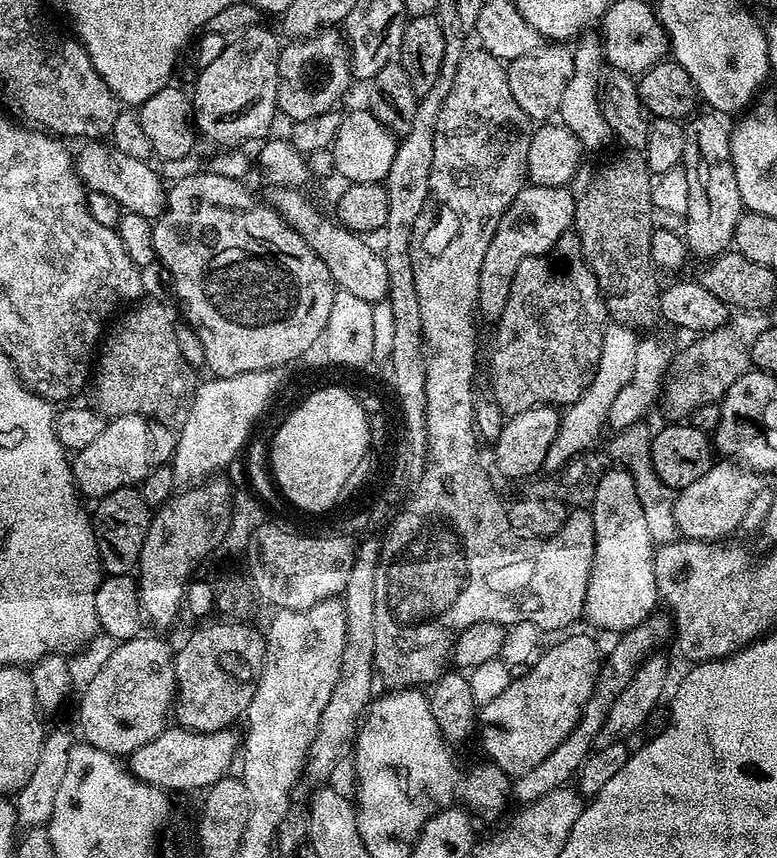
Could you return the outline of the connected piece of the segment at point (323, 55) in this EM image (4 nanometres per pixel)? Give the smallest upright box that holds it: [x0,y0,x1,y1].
[277,30,352,122]

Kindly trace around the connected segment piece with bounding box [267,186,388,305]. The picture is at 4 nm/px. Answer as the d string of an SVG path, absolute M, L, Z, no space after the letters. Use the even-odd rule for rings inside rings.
M272 186L267 190L269 191L267 203L275 208L277 214L304 239L306 246L310 246L310 250L314 250L314 254L322 258L322 262L326 264L326 270L330 270L332 280L339 291L355 294L357 298L362 298L370 305L383 301L387 297L386 262L377 249L375 252L364 241L367 239L363 235L340 227L335 219L326 220L295 187Z

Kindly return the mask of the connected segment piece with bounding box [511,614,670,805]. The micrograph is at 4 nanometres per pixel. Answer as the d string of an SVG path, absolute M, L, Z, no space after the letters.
M653 614L638 626L630 629L629 632L623 633L617 639L620 641L609 652L606 652L600 665L600 672L596 675L594 690L590 694L590 698L586 698L586 706L582 710L574 730L570 730L570 734L566 734L566 738L562 742L558 742L558 746L554 746L554 750L550 754L546 754L546 758L542 758L542 762L538 762L538 766L534 766L534 770L526 770L526 774L515 777L514 783L511 785L511 795L515 798L517 796L521 805L532 804L538 798L550 794L550 790L565 787L571 781L568 779L571 776L573 779L579 773L580 767L584 765L588 755L597 747L600 731L610 714L610 709L614 706L614 701L620 697L622 690L626 690L626 686L630 686L630 678L634 678L634 674L639 670L641 664L648 659L650 654L659 649L656 647L666 643L667 640L669 643L670 620L667 615L664 615L665 617L660 615Z

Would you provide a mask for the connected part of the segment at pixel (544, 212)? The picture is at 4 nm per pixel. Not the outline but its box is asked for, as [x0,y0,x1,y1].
[477,185,574,320]

